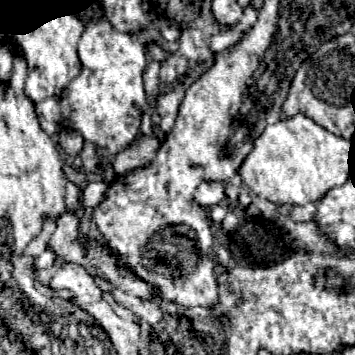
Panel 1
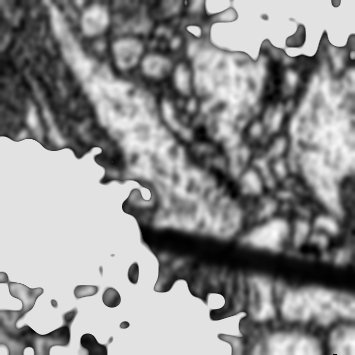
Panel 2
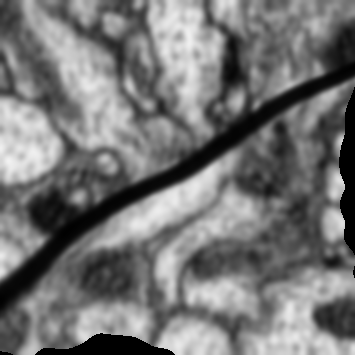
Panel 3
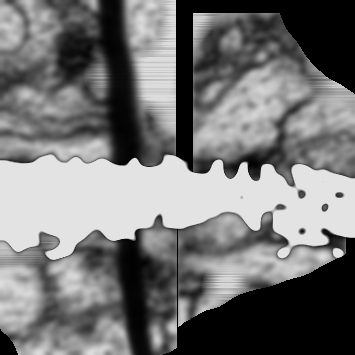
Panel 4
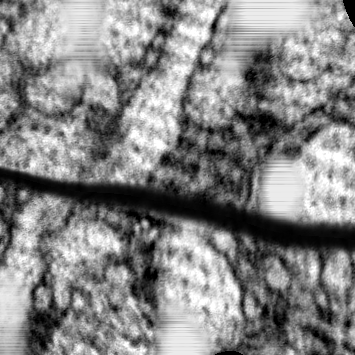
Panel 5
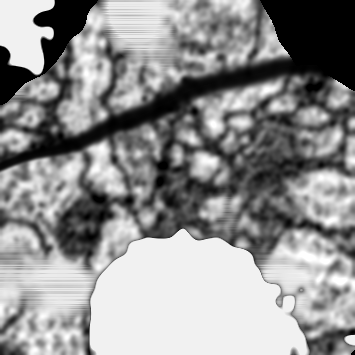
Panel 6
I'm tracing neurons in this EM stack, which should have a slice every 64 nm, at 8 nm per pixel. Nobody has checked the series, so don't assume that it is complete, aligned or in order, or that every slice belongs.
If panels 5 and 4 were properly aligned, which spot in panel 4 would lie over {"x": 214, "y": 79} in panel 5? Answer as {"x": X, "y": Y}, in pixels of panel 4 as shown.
{"x": 25, "y": 112}

